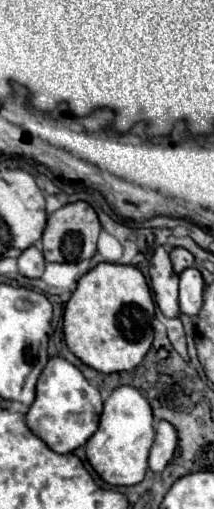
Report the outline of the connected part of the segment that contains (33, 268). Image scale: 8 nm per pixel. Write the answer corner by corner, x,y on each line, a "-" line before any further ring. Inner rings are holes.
37,246
27,248
21,256
19,256
19,272
27,278
41,278
45,268
45,258
43,252

